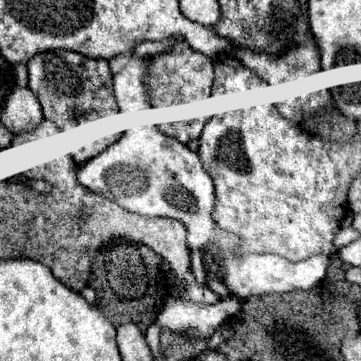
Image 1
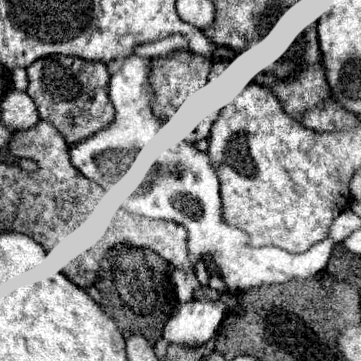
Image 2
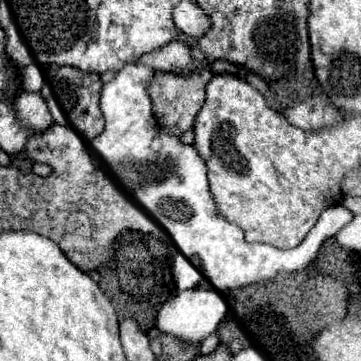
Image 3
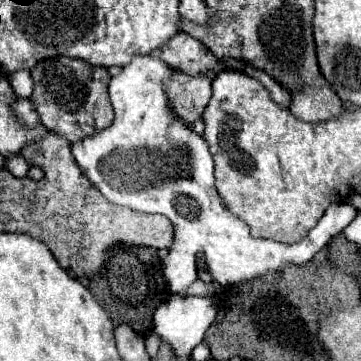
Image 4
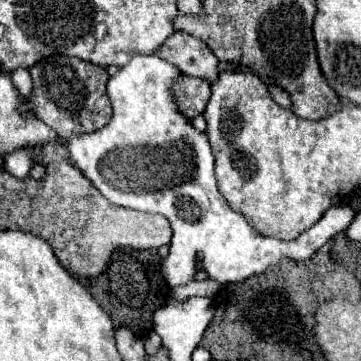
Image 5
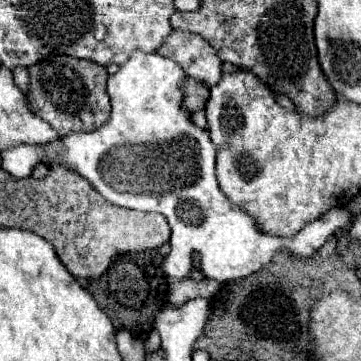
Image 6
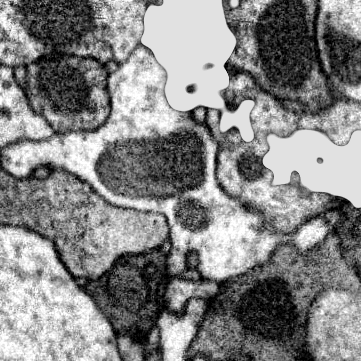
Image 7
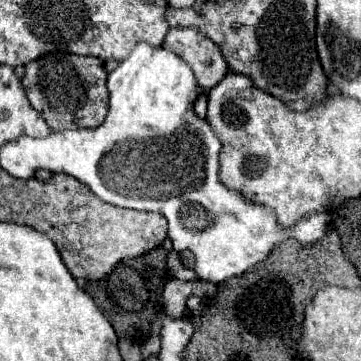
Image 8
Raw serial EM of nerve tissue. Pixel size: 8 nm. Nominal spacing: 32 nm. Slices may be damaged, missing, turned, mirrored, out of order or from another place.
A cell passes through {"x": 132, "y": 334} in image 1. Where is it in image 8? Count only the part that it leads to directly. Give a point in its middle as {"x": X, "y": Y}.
{"x": 132, "y": 353}

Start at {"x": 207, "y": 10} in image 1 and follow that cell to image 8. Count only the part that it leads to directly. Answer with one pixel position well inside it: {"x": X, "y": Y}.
{"x": 178, "y": 0}

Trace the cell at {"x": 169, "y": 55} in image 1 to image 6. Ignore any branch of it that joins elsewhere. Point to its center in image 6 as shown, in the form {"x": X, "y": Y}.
{"x": 195, "y": 93}

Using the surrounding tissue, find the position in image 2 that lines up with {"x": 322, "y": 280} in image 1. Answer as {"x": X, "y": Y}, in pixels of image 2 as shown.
{"x": 323, "y": 270}

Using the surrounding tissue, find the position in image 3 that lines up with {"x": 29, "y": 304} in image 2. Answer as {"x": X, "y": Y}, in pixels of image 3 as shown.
{"x": 38, "y": 293}

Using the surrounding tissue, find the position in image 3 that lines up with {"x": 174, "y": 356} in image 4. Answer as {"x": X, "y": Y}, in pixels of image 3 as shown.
{"x": 179, "y": 353}

